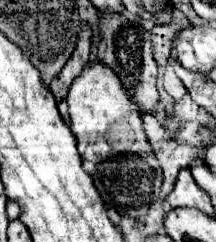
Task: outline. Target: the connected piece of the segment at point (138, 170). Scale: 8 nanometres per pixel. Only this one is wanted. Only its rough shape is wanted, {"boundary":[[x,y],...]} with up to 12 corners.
{"boundary":[[105,64],[67,104],[83,168],[119,216],[143,218],[163,174]]}

